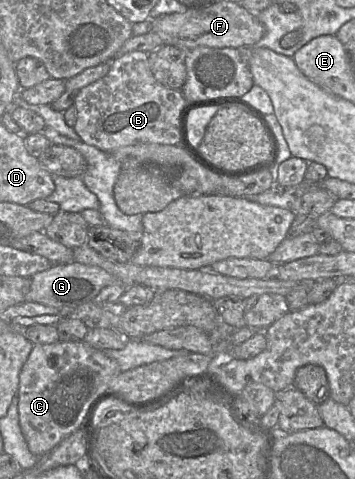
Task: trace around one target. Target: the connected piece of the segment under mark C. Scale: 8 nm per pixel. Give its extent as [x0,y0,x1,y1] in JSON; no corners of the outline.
[19,341,121,457]

